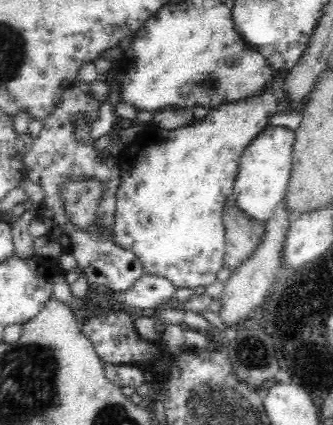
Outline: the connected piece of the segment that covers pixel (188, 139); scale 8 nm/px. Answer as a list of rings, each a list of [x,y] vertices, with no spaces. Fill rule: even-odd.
[[[276,69],[273,73],[273,81],[268,85],[268,89],[260,95],[253,97],[244,97],[244,100],[239,101],[230,101],[230,103],[224,103],[223,105],[218,105],[214,109],[210,109],[209,113],[202,119],[195,119],[192,125],[182,125],[178,129],[159,129],[158,127],[154,128],[154,131],[148,131],[152,135],[146,137],[146,144],[142,145],[126,145],[120,156],[118,157],[118,166],[121,168],[121,178],[114,193],[114,224],[112,228],[104,228],[100,222],[98,222],[98,207],[103,198],[103,183],[99,183],[96,179],[68,179],[60,185],[60,200],[62,200],[62,208],[68,217],[68,220],[80,230],[86,230],[86,232],[92,232],[96,234],[100,240],[106,238],[110,242],[119,245],[120,247],[131,249],[132,253],[138,258],[138,261],[143,265],[144,271],[146,274],[157,275],[164,277],[172,283],[174,289],[180,289],[180,287],[188,287],[188,289],[196,289],[196,287],[209,286],[211,283],[214,283],[216,280],[216,273],[223,268],[223,259],[225,254],[225,229],[223,227],[223,209],[225,202],[228,199],[228,196],[233,195],[233,187],[235,184],[235,179],[238,173],[238,168],[240,165],[240,160],[246,146],[260,133],[263,132],[266,128],[271,127],[269,118],[272,114],[284,113],[284,111],[295,110],[300,113],[305,108],[305,105],[309,102],[308,97],[311,96],[311,92],[304,97],[304,101],[300,103],[300,107],[295,107],[289,97],[285,96],[286,90],[286,79],[290,75],[291,71],[286,72],[286,69]]]

